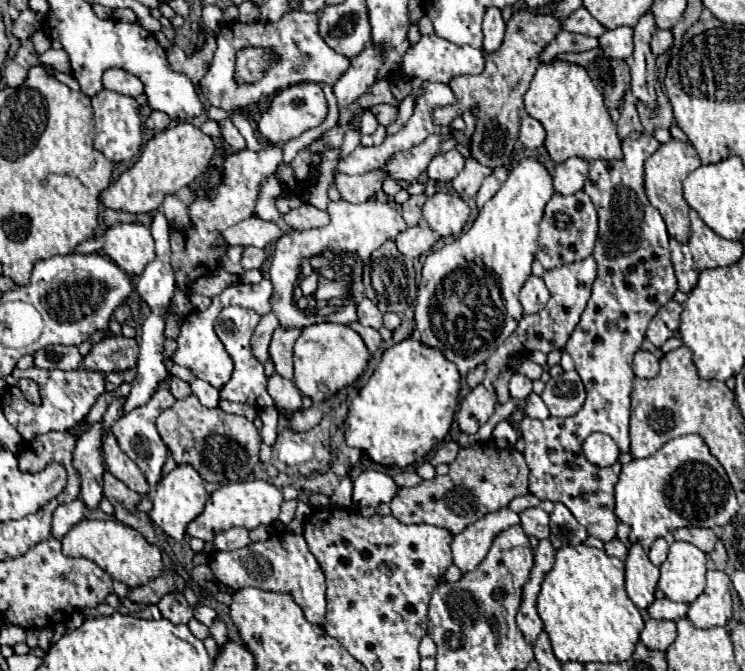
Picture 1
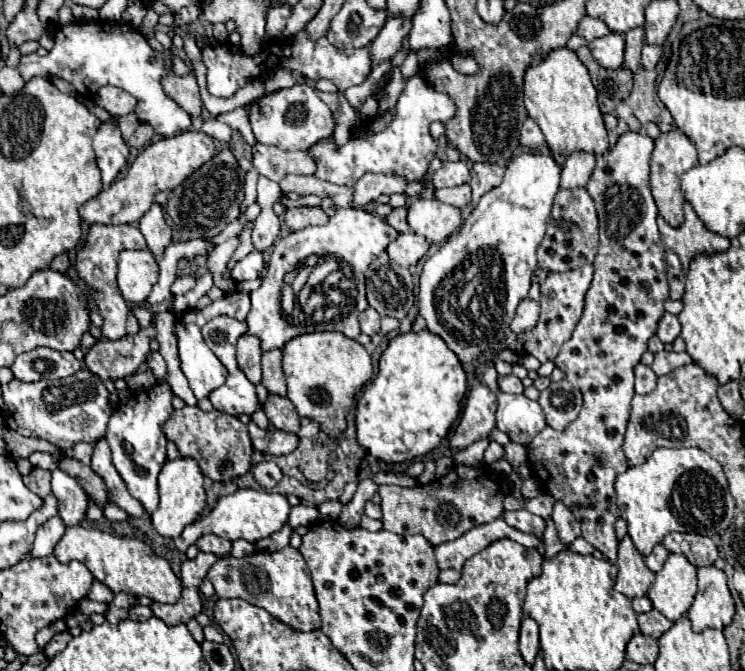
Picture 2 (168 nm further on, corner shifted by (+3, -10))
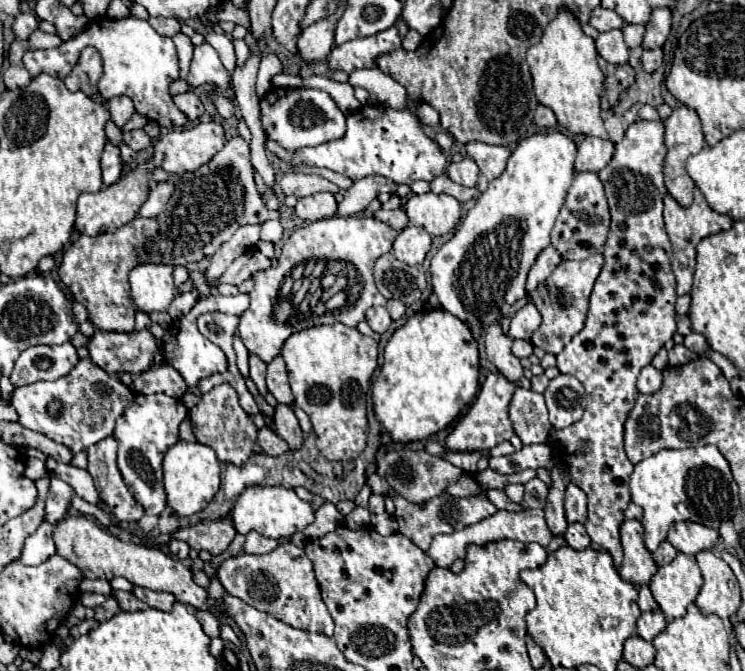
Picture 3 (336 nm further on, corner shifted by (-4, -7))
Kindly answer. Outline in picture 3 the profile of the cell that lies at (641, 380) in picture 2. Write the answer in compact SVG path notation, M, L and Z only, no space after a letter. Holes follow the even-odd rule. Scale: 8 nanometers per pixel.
M652 365L644 367L642 373L638 375L638 381L636 381L638 391L644 393L644 395L656 393L660 389L660 385L662 385L662 373L658 369L654 369Z

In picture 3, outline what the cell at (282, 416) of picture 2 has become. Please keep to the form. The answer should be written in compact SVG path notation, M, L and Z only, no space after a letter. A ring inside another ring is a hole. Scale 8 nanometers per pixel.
M278 405L276 407L276 413L274 413L274 429L276 429L276 435L282 437L290 451L298 451L304 443L304 433L298 425L298 419L292 411L290 405Z

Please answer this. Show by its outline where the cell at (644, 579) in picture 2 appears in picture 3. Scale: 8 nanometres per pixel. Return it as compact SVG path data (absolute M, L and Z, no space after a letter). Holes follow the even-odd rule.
M638 519L622 521L620 525L620 539L624 547L624 561L620 567L620 577L636 587L648 585L650 577L658 569L652 559L652 553L644 545L642 533L644 529Z

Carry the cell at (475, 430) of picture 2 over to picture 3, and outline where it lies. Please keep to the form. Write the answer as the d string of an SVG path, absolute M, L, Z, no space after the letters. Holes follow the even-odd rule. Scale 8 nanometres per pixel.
M490 373L478 393L478 397L474 399L474 403L470 405L470 409L466 411L466 415L462 415L458 419L458 423L454 425L454 429L448 433L446 437L446 447L450 451L482 451L482 449L490 449L502 441L510 441L512 433L512 421L508 421L508 405L512 399L516 385L512 381L508 381L504 375L500 373Z

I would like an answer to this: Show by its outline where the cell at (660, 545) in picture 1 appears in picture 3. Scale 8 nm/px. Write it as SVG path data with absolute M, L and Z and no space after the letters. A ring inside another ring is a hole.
M662 541L660 547L656 549L656 553L652 553L652 555L654 555L656 565L666 565L666 563L670 563L670 561L678 555L678 551L676 551L676 547L672 547L668 541Z

